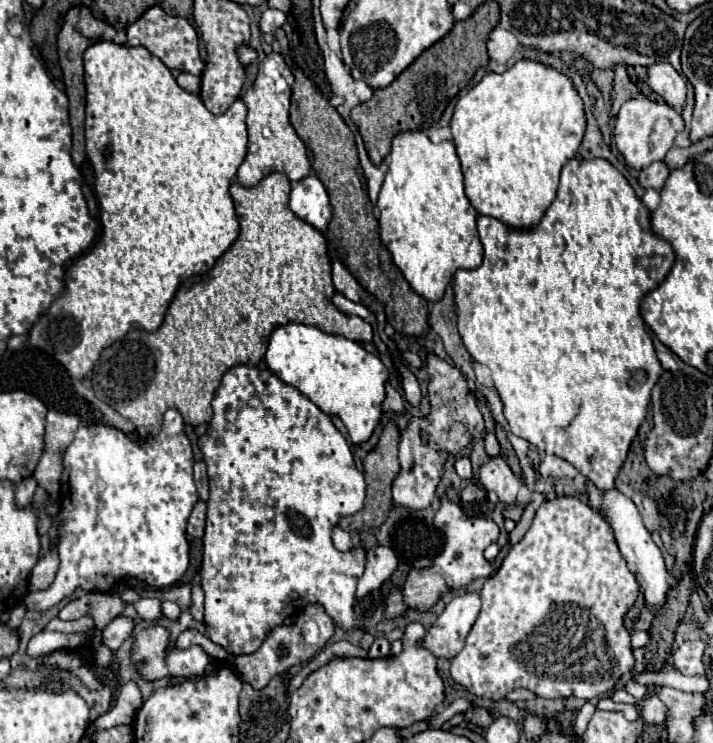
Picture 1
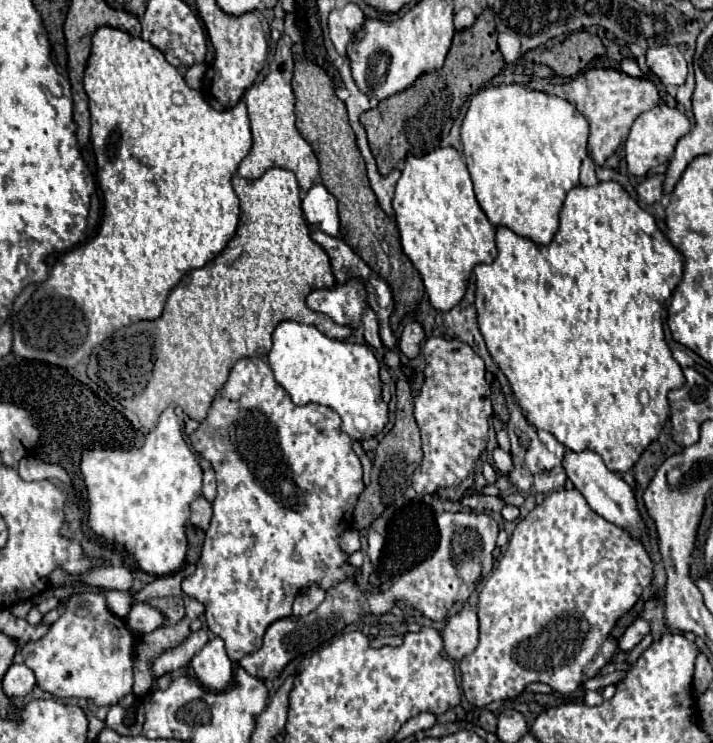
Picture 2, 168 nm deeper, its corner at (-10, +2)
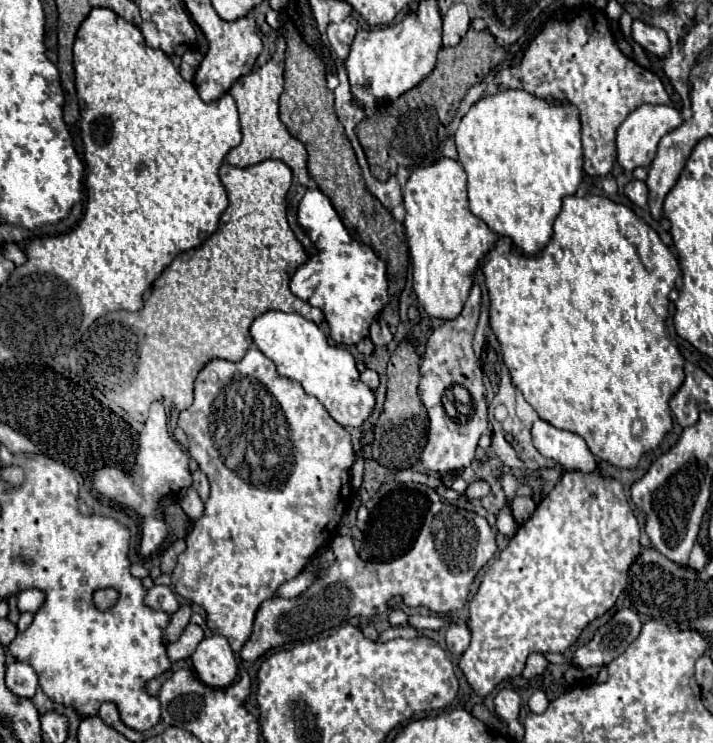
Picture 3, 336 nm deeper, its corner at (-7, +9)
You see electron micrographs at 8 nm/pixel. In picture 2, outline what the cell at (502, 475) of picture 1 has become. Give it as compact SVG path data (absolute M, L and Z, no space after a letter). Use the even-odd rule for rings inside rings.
M495 448L495 450L493 450L493 460L495 460L495 466L497 466L497 470L499 470L501 474L507 474L507 472L513 468L509 452L505 452L505 450L501 450L501 448Z

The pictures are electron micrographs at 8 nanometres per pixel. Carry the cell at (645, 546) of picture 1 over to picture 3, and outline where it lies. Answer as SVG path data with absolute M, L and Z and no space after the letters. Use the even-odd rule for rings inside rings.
M538 419L532 427L532 439L536 449L560 463L568 471L580 471L580 473L596 473L598 463L594 453L588 449L586 441L570 431L556 429L554 425Z

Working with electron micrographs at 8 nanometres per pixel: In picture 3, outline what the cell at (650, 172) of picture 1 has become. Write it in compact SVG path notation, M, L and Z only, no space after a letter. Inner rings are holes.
M638 179L630 181L630 183L626 185L624 193L626 193L626 197L628 197L632 203L636 203L638 207L646 207L646 203L648 203L648 187L646 187L644 181L638 181Z

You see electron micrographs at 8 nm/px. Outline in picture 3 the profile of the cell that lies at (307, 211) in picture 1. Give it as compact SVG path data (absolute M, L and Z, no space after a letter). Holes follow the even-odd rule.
M318 187L308 189L302 197L298 205L298 223L316 243L320 253L312 255L308 263L296 269L290 289L302 301L324 311L330 335L338 345L356 345L360 339L368 337L374 315L388 303L386 263L368 245L352 243L352 237L342 225L330 199Z

